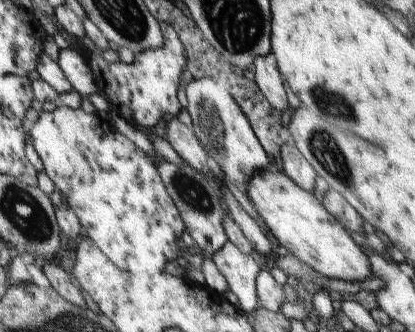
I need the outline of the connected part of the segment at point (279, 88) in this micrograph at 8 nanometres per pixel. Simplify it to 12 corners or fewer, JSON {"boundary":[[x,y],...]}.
{"boundary":[[265,57],[255,58],[253,82],[271,108],[289,112],[282,76]]}

